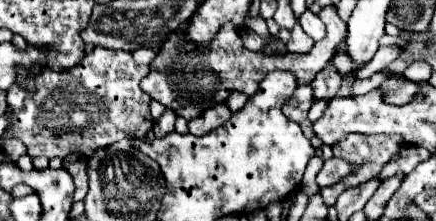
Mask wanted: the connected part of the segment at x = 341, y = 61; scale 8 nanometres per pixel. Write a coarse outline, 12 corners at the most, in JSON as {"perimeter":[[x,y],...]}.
{"perimeter":[[342,52],[334,54],[337,71],[351,73],[358,67],[351,57]]}

